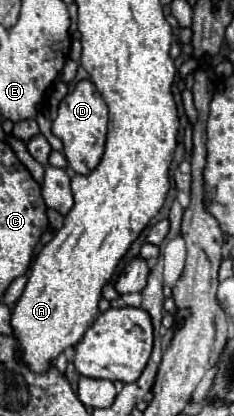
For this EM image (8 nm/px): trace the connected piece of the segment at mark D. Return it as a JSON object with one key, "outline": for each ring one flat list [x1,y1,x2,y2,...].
{"outline":[[89,79,79,81,75,89,61,99,59,113,53,121,53,135,63,141,63,153,75,173,87,175,101,161,107,135,107,105]]}

